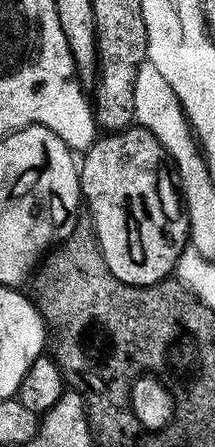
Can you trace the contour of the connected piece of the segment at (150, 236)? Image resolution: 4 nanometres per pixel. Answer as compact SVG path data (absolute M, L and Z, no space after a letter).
M129 126L122 132L101 135L83 156L78 164L80 195L86 205L86 212L88 208L92 215L90 223L96 231L100 252L114 278L134 286L150 286L171 277L180 256L186 251L190 237L186 209L158 138L154 138L154 134L145 128Z

